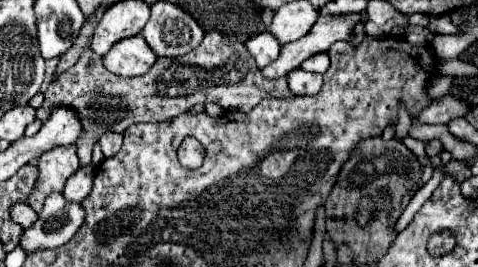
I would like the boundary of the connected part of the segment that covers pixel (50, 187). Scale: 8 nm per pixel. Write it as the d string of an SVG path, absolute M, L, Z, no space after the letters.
M54 147L40 155L36 167L38 167L38 179L36 189L32 189L32 197L28 197L28 205L34 211L42 209L44 199L54 193L62 191L66 185L66 179L78 169L78 155L76 147Z

